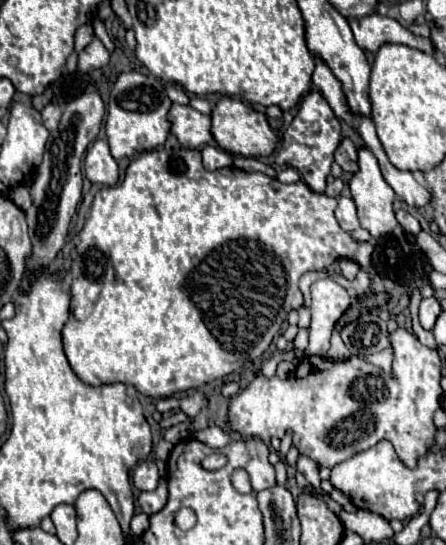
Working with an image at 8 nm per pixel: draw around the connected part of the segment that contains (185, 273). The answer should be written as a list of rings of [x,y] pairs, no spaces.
[[[152,149],[140,153],[134,161],[130,161],[126,177],[120,185],[102,187],[96,193],[92,213],[86,219],[84,229],[80,231],[78,259],[74,259],[72,263],[70,319],[62,329],[64,353],[70,361],[70,367],[88,385],[104,385],[120,381],[124,385],[134,385],[142,395],[162,399],[172,397],[178,391],[202,387],[214,379],[226,377],[232,371],[240,369],[246,361],[262,357],[262,353],[272,343],[274,335],[280,331],[280,325],[286,321],[288,313],[292,309],[302,307],[302,293],[298,289],[298,281],[304,273],[324,271],[338,259],[356,261],[362,271],[370,271],[372,267],[378,265],[376,247],[364,241],[356,241],[348,231],[344,231],[334,217],[334,209],[336,209],[334,197],[310,191],[310,187],[304,181],[286,185],[264,173],[246,173],[236,167],[208,171],[204,169],[200,161],[200,151],[196,149],[180,149],[180,151]]]

